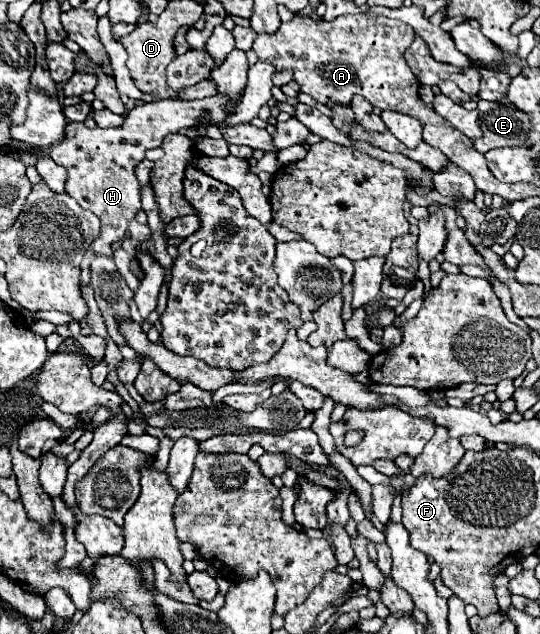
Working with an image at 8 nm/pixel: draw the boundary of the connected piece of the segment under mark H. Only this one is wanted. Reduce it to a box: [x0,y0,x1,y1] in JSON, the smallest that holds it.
[49,96,225,286]

